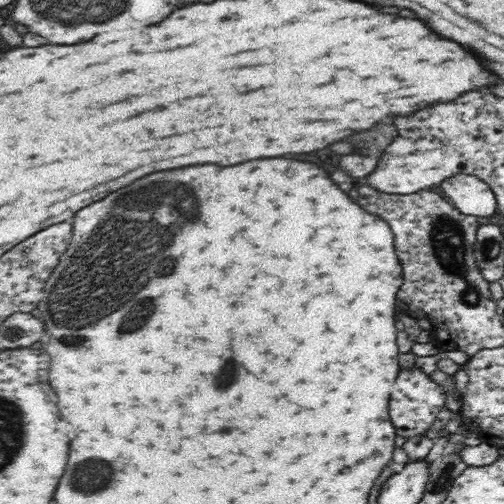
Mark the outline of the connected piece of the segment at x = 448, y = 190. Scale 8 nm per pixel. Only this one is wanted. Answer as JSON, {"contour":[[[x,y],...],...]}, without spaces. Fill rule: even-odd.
{"contour":[[[455,174],[439,185],[440,190],[462,214],[489,217],[497,211],[497,200],[493,190],[477,176]]]}

